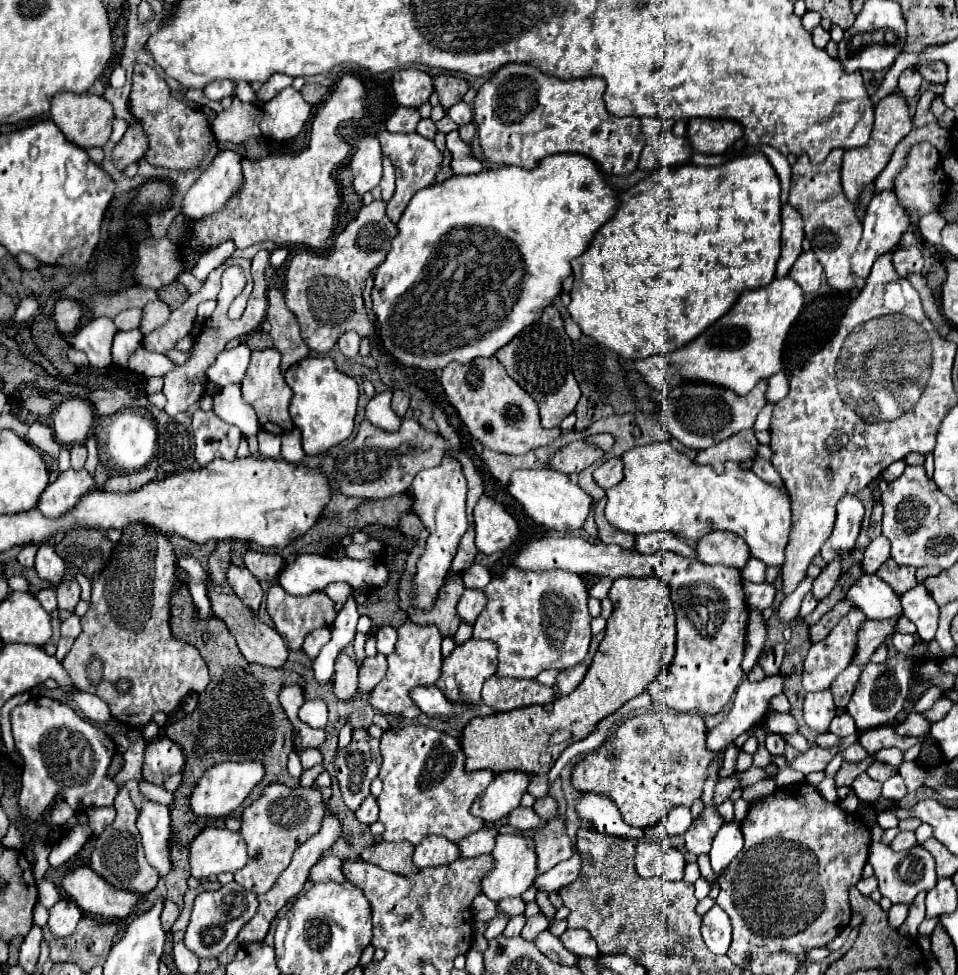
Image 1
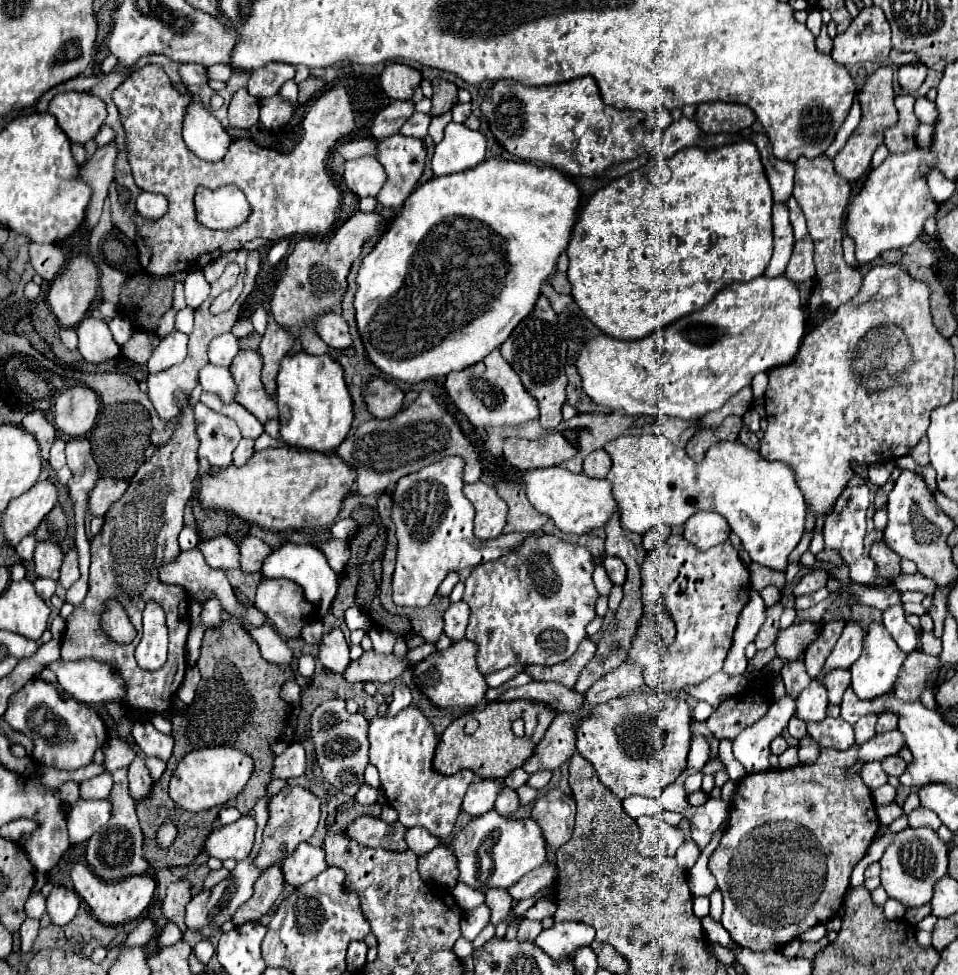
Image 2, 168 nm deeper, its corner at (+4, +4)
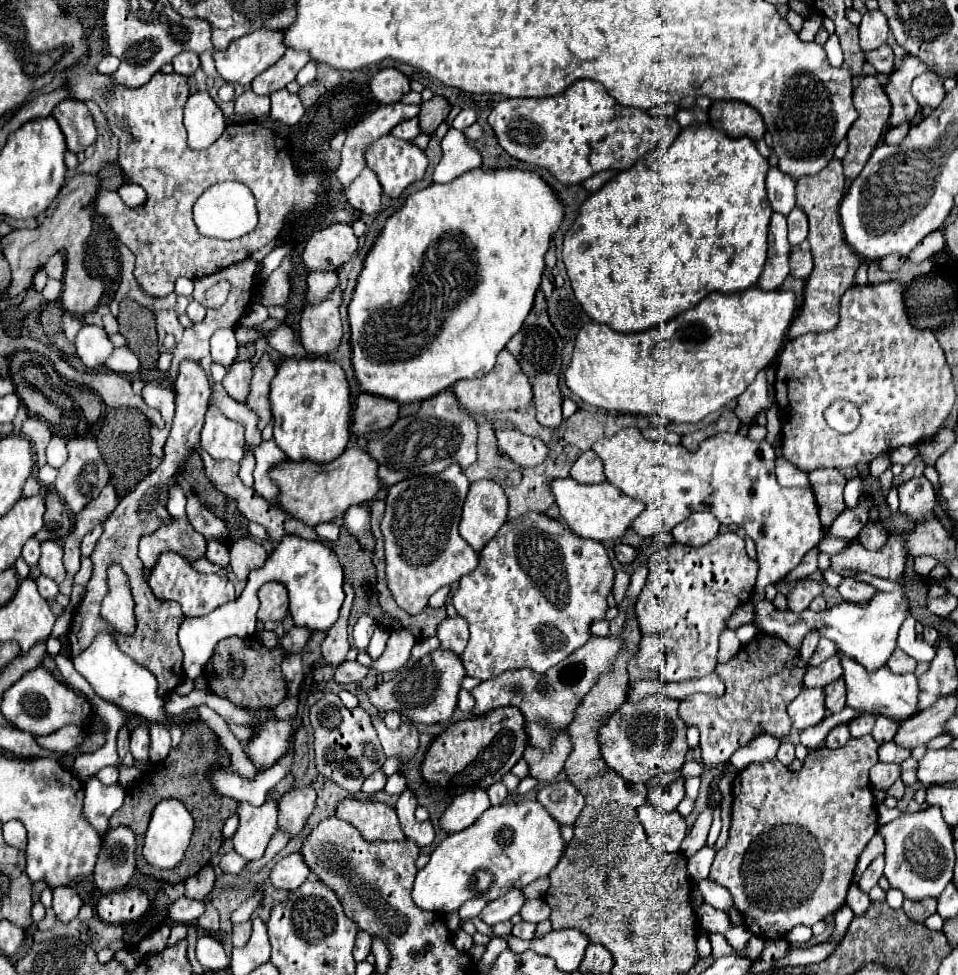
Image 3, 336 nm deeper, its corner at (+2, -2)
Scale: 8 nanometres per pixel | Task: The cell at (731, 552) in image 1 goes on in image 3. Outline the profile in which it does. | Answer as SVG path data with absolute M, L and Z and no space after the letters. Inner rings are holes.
M698 512L698 514L690 514L684 522L680 522L672 530L672 536L678 544L704 546L718 536L718 528L720 528L720 522L714 514Z

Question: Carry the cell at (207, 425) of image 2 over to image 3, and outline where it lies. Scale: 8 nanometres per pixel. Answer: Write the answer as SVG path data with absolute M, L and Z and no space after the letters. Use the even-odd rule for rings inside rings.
M210 406L202 428L200 448L216 460L238 462L244 454L244 434L238 422L230 422L218 408Z

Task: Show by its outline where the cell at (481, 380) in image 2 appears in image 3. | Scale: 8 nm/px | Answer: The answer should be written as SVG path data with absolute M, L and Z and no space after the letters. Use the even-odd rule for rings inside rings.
M502 350L498 354L496 366L484 374L482 378L474 378L474 380L462 380L454 384L454 394L458 398L458 404L474 414L474 416L488 416L492 412L508 412L508 410L524 410L532 404L532 388L528 378L522 374L518 362L514 360L514 356L508 350Z

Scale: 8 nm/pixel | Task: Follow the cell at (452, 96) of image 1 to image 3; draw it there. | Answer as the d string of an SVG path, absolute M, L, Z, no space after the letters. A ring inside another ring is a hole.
M434 96L432 100L422 102L422 106L420 106L420 114L418 114L422 132L434 134L434 130L448 118L450 108L452 108L450 102L448 102L446 98L442 98L442 96Z

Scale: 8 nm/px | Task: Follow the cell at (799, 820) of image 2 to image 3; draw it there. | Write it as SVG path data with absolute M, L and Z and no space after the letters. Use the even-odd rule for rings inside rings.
M866 736L866 738L852 738L846 746L836 748L836 750L830 750L826 746L810 750L806 760L804 760L802 770L798 770L798 772L790 772L786 766L782 766L778 760L774 760L774 762L766 762L762 766L748 766L746 770L736 774L736 778L732 782L734 784L734 788L732 788L734 800L732 800L730 836L728 836L726 846L716 852L716 858L712 862L708 878L718 882L718 884L722 884L732 894L734 906L744 918L744 926L754 936L766 936L766 932L768 932L768 940L776 940L776 938L786 936L794 926L798 926L798 924L814 926L824 916L834 914L836 910L840 910L844 906L846 892L848 892L848 888L850 888L850 884L854 880L854 868L856 868L858 856L860 856L860 852L866 848L866 844L870 842L870 838L878 830L878 810L876 810L878 804L876 804L874 792L872 792L872 786L870 786L870 780L868 780L868 772L870 772L870 768L876 762L878 762L878 742L874 742L872 736Z

